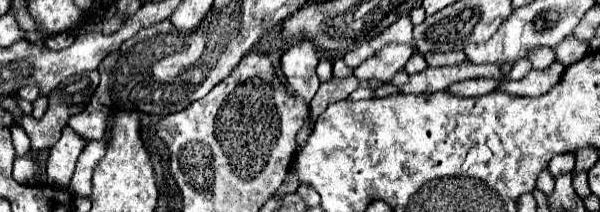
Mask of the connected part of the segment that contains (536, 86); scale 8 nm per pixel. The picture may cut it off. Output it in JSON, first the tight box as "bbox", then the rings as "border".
{"bbox":[501,61,565,97],"border":[[[555,61],[551,63],[547,69],[531,69],[523,79],[519,81],[507,81],[507,83],[501,83],[501,91],[505,93],[511,93],[511,95],[527,95],[527,97],[537,97],[537,95],[543,95],[547,93],[555,83],[559,83],[559,79],[563,77],[563,71],[565,71],[565,65]]]}

